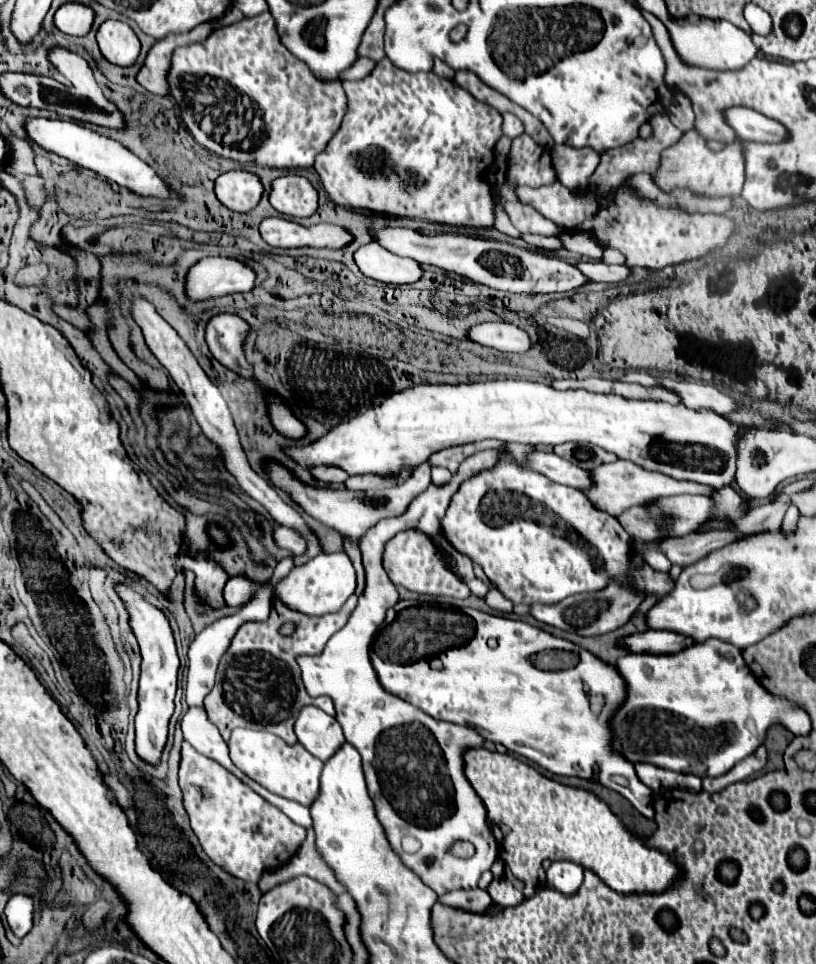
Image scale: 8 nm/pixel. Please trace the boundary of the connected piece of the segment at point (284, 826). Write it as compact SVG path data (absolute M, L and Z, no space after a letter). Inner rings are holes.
M183 742L181 750L179 786L185 812L201 848L217 866L239 880L259 882L265 870L289 862L307 836L303 826L289 820L277 806L253 792L235 774L227 772L227 768L199 754L189 742Z

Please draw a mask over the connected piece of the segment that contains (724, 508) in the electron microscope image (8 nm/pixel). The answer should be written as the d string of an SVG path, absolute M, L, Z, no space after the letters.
M725 486L725 488L719 488L717 490L717 496L715 498L715 520L723 520L723 516L727 516L729 522L737 520L743 516L743 512L739 510L739 504L745 502L745 498L735 492L731 486Z

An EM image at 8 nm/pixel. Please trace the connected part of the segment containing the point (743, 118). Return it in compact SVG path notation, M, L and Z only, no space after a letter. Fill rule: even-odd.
M729 108L725 112L731 128L737 132L739 138L751 140L751 142L767 142L777 144L785 142L787 130L783 124L779 124L773 118L767 118L755 110L749 108Z

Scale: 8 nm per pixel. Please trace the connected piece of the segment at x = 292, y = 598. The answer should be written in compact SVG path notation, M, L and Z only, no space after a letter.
M321 552L319 556L311 558L307 564L295 566L281 582L277 582L273 586L273 598L279 598L285 606L301 614L321 616L321 614L337 612L345 604L345 600L353 594L353 590L355 590L355 570L347 554L345 552L335 552L335 554Z

